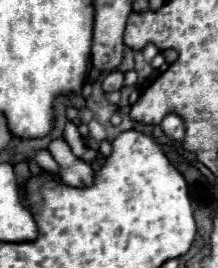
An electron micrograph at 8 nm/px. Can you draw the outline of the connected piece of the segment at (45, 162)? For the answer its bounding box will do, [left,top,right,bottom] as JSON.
[34,150,58,174]

